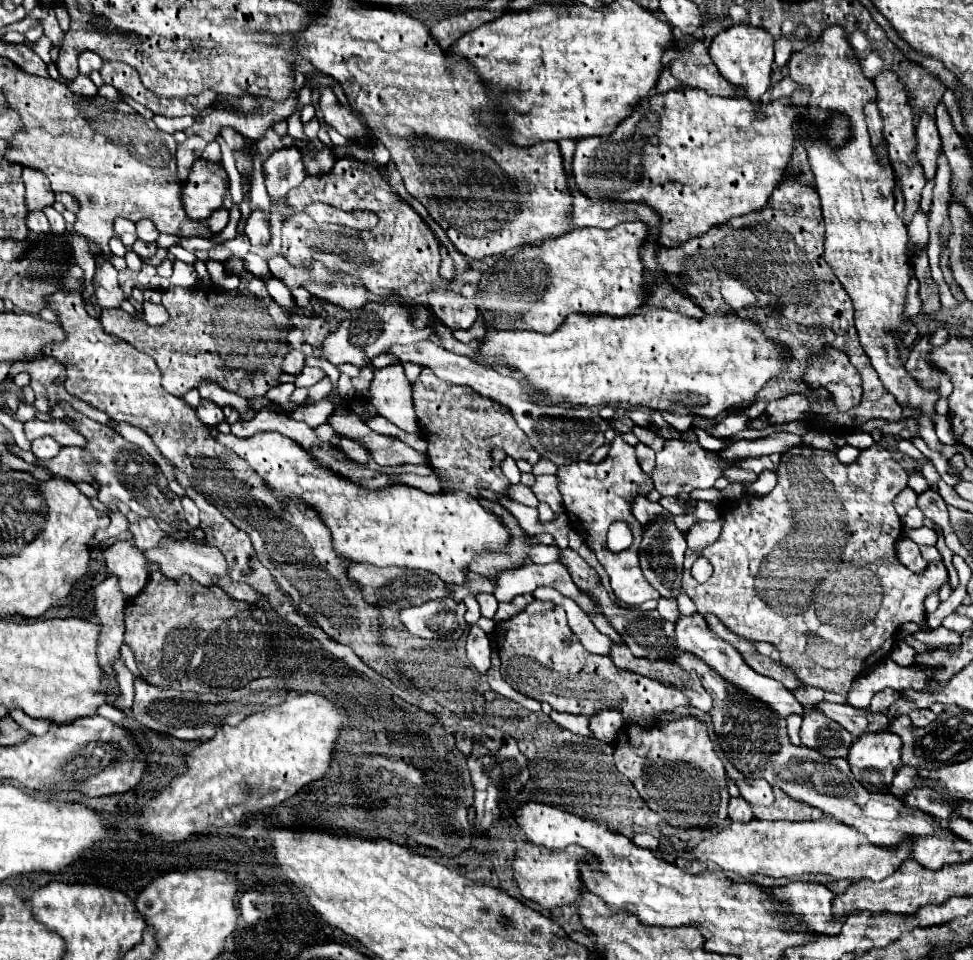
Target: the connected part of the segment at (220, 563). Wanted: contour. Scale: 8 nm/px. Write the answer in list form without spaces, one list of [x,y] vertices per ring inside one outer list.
[[[165,539],[159,547],[145,551],[149,561],[161,565],[161,573],[179,579],[189,575],[203,587],[213,587],[215,577],[227,577],[227,559],[219,549],[189,539]]]

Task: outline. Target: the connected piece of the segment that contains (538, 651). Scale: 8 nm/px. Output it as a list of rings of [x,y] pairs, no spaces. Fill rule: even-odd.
[[[533,601],[515,617],[497,623],[497,631],[501,673],[507,683],[531,699],[547,701],[555,711],[589,717],[597,709],[621,709],[625,721],[651,725],[659,713],[679,711],[689,705],[681,691],[669,689],[643,675],[617,669],[615,665],[609,667],[609,657],[589,653],[569,629],[565,611],[553,603]],[[575,681],[579,681],[581,687],[575,687]]]

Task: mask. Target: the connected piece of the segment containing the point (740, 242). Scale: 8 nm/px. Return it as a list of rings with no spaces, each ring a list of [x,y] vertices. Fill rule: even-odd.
[[[787,179],[773,191],[765,209],[735,217],[723,225],[717,225],[703,237],[695,237],[679,247],[663,247],[657,251],[657,257],[661,267],[669,273],[669,281],[677,289],[687,289],[691,283],[709,283],[709,289],[721,291],[715,303],[721,305],[723,301],[723,305],[729,305],[715,311],[729,309],[741,317],[755,319],[767,325],[765,333],[771,335],[771,339],[791,345],[793,363],[779,377],[771,379],[753,403],[779,399],[789,393],[811,391],[815,393],[809,397],[811,411],[825,415],[833,427],[853,429],[875,417],[900,422],[903,420],[902,408],[897,405],[895,397],[883,389],[875,369],[871,369],[871,363],[859,345],[851,297],[847,297],[847,291],[843,285],[839,285],[833,269],[823,259],[823,243],[825,223],[815,187]],[[803,215],[809,219],[803,219]],[[817,345],[843,349],[857,367],[863,388],[857,407],[839,413],[831,401],[817,395],[823,393],[823,389],[807,389],[807,385],[803,385],[801,377],[807,367],[807,351],[815,349]]]

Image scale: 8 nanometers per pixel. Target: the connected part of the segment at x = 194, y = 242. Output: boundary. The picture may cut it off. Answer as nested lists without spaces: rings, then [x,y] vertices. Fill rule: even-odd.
[[[179,237],[179,245],[183,247],[183,249],[187,249],[187,251],[209,251],[209,249],[213,249],[217,243],[215,241],[211,241],[211,239],[203,239],[203,237],[189,237],[189,239],[185,239],[185,237]]]

